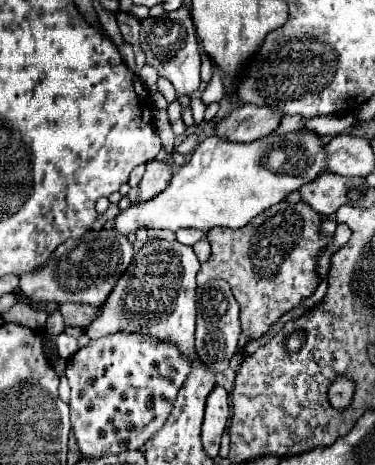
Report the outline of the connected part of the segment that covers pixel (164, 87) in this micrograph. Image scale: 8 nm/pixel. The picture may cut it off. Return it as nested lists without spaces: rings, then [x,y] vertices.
[[[159,77],[157,80],[157,89],[166,99],[168,103],[174,102],[176,98],[176,91],[172,84],[166,78]]]

